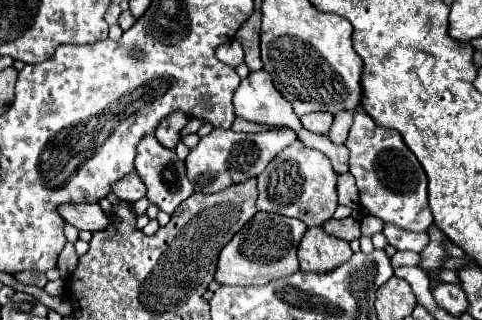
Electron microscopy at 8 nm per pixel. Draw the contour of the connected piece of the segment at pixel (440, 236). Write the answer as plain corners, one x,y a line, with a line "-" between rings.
433,224
433,228
427,234
429,234
431,242
421,252
423,260
421,260
419,268
423,268
423,270
437,270
437,268
441,268
441,260
445,258
445,252
441,248
441,240
445,240
445,234
435,224

